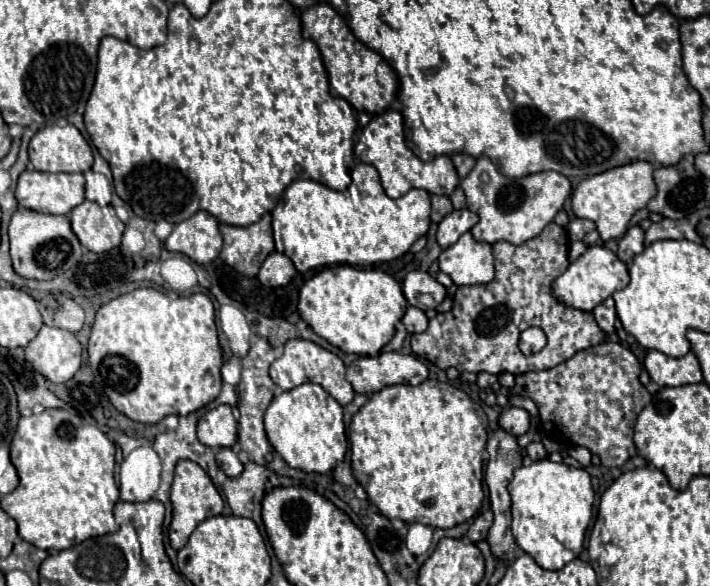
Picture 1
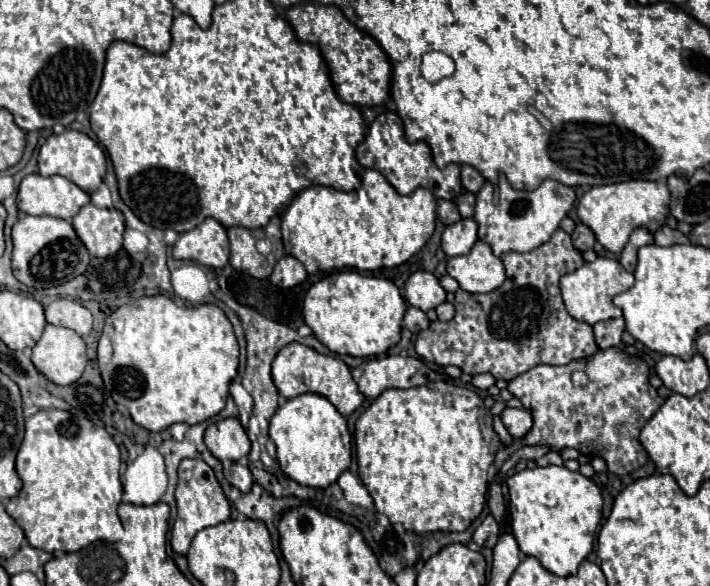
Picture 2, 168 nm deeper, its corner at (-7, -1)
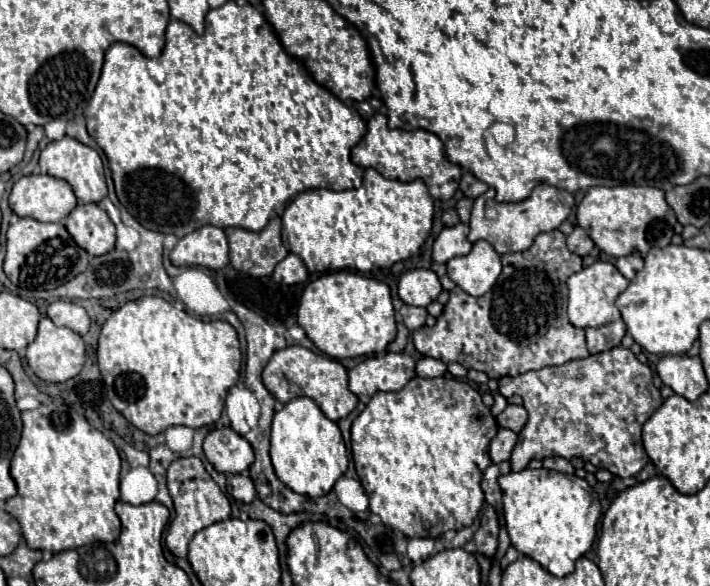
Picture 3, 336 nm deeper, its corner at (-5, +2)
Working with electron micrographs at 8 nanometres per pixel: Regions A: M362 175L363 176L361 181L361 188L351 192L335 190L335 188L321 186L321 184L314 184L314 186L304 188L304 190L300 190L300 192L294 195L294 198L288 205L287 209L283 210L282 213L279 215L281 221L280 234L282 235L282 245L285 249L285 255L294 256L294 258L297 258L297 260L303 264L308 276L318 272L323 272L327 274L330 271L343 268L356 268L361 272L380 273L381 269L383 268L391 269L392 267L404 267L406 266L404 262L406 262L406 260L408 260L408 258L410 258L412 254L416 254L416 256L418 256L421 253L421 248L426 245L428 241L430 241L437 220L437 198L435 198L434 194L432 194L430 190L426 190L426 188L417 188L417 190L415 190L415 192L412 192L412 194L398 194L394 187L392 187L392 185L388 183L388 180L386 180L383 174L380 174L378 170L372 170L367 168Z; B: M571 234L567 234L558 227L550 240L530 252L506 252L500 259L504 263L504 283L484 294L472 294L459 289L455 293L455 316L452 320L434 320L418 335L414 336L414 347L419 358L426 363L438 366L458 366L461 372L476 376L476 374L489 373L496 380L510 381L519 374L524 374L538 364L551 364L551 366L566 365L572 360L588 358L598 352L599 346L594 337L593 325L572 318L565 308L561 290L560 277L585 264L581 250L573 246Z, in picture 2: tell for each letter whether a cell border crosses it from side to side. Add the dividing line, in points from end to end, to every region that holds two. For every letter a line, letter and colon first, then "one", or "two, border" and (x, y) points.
A: one
B: one

